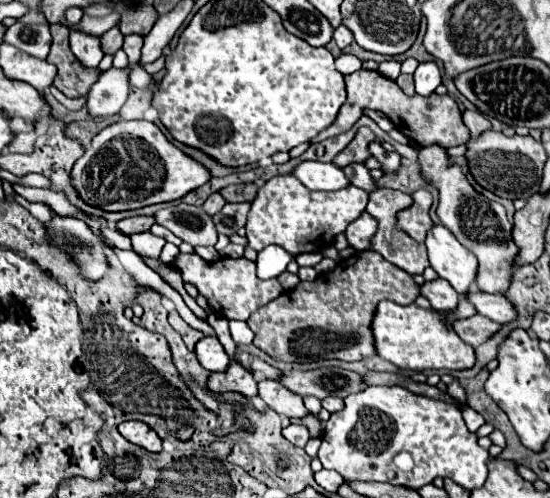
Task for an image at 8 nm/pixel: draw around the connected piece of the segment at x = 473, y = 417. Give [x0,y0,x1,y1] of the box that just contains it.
[463,408,485,432]

